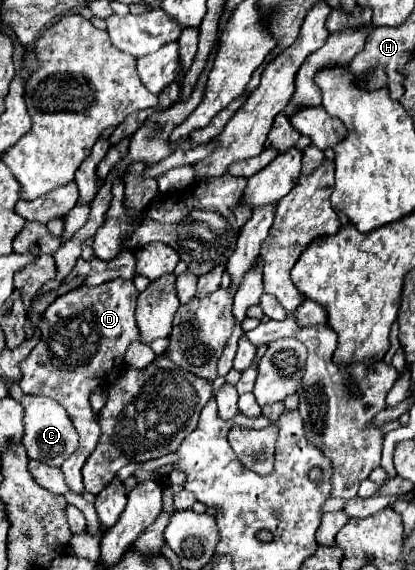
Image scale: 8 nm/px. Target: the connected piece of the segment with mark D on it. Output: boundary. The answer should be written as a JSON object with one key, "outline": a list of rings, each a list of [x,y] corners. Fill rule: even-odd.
{"outline":[[[114,279],[100,287],[82,285],[58,297],[44,311],[40,321],[40,341],[22,363],[20,389],[26,395],[46,395],[56,399],[68,411],[68,417],[80,435],[78,451],[60,467],[68,487],[78,495],[84,493],[80,469],[100,437],[100,427],[90,407],[90,393],[98,385],[110,385],[123,373],[124,353],[132,341],[140,339],[134,319],[136,299],[138,291],[128,279]]]}

